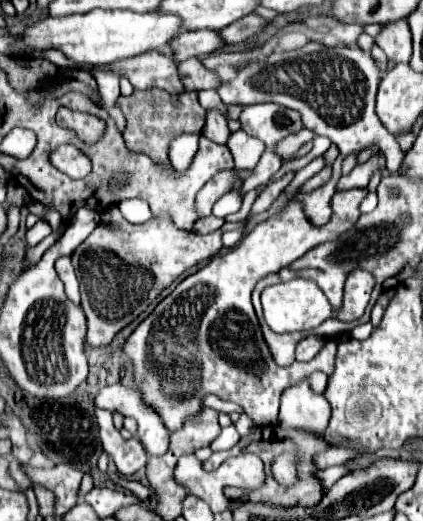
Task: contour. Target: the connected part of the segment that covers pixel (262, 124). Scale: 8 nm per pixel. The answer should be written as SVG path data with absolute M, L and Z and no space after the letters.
M278 104L246 106L240 114L240 122L248 136L264 140L268 146L302 128L300 114Z

